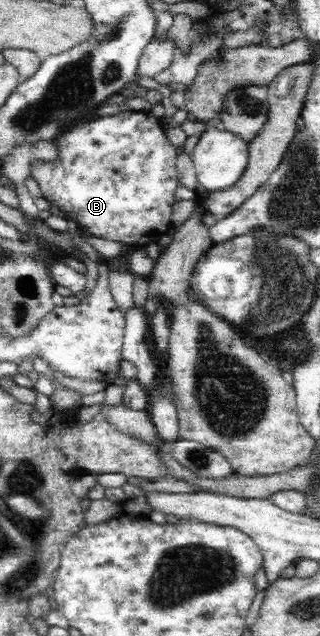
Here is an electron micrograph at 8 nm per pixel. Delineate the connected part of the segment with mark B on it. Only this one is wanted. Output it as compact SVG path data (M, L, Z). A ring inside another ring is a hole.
M121 111L113 116L102 116L99 120L85 121L57 140L60 161L33 162L30 176L39 183L44 198L78 227L86 228L90 234L105 240L146 247L159 242L169 230L173 193L180 185L176 147L167 139L165 129L164 119L144 111Z

